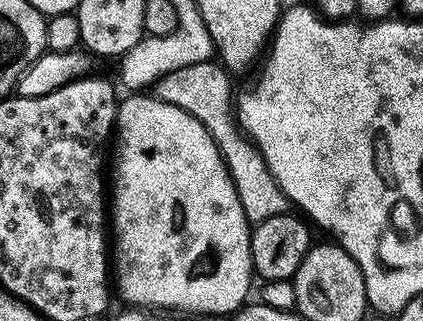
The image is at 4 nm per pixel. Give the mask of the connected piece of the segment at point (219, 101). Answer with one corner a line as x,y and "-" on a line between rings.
213,61
199,63
195,67
183,67
183,71
171,71
171,75
161,77
156,82
158,85
155,96
163,103
171,103
171,107
187,111
187,115
199,119
199,123
207,127
239,191
239,203
243,203
243,211
247,215
249,224
256,227
275,216
290,212
291,204
271,175
267,163
261,157
261,152
245,135
237,120
235,92
233,93
233,85
229,79
231,73
223,64

